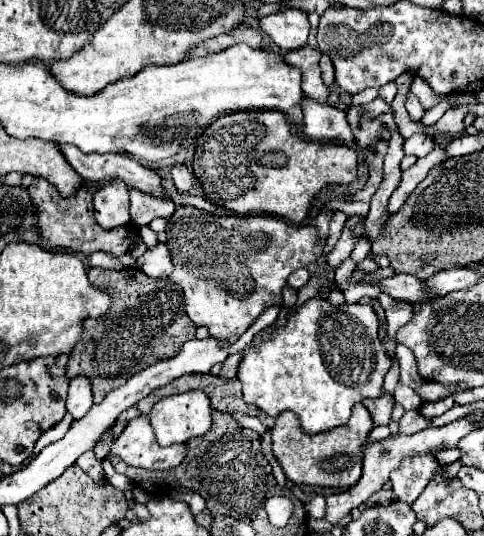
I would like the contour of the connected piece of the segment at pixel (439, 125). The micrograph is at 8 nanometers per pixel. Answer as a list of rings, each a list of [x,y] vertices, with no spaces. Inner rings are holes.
[[[450,108],[434,126],[429,126],[426,129],[428,134],[443,134],[450,133],[454,136],[462,134],[464,130],[464,108]]]

